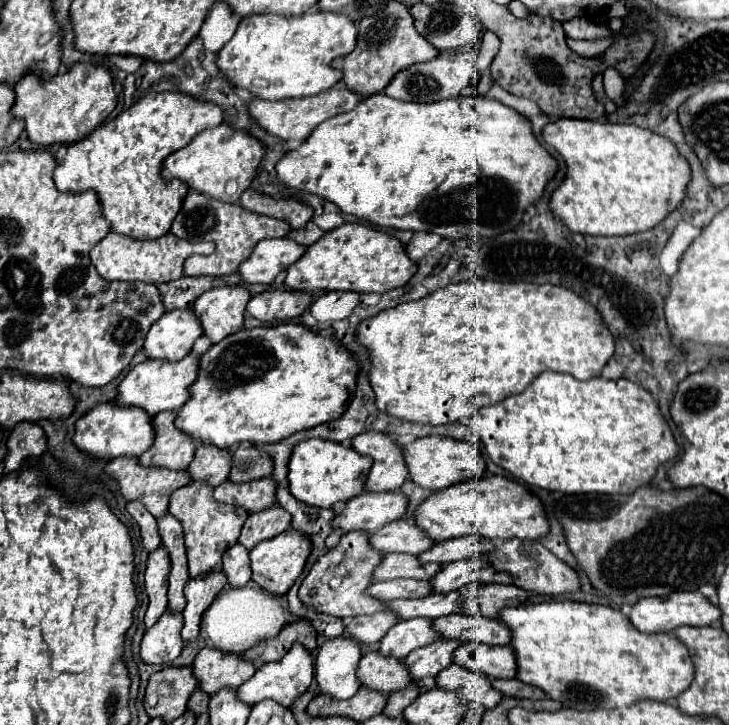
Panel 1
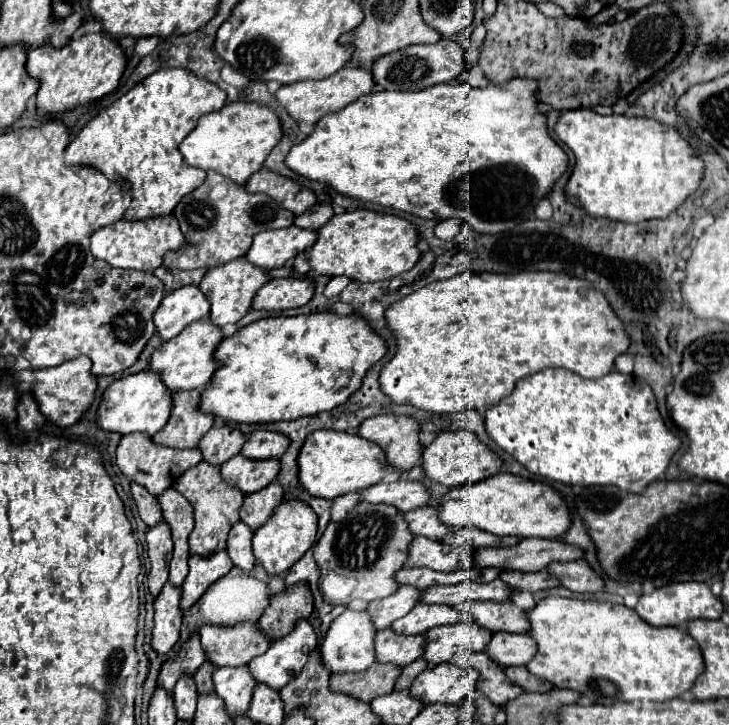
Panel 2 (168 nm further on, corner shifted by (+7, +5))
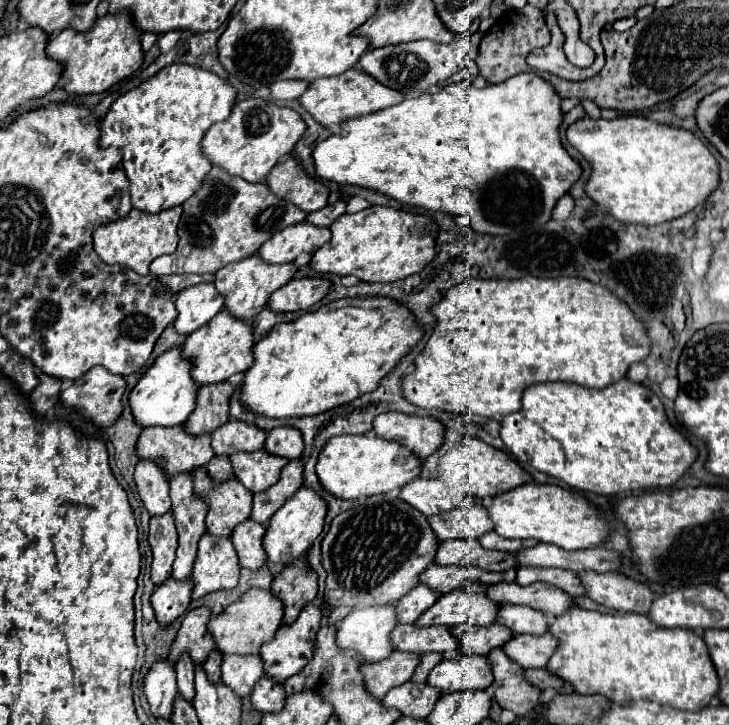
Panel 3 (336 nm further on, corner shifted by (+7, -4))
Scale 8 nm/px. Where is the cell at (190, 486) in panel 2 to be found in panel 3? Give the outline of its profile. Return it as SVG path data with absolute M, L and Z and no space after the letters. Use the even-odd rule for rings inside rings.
M193 470L195 474L195 494L203 496L209 504L207 532L213 536L229 536L237 524L251 516L253 494L237 480L215 484L207 470Z

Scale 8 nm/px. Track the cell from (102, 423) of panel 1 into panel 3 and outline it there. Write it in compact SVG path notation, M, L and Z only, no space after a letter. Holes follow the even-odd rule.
M173 346L167 352L163 352L155 364L141 376L137 386L133 388L129 396L129 404L133 410L135 422L139 426L177 426L183 424L189 414L195 410L195 398L199 392L199 384L195 384L191 376L193 364L183 356L181 346Z

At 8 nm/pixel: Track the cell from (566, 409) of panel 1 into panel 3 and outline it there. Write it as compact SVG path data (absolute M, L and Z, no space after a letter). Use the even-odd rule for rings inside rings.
M623 378L603 390L593 390L561 380L535 384L525 390L523 408L503 418L501 438L523 464L529 464L557 480L563 480L577 490L603 496L617 496L635 488L669 488L681 480L681 476L699 456L699 448L671 426L665 408L655 392L645 384L631 382L629 378Z

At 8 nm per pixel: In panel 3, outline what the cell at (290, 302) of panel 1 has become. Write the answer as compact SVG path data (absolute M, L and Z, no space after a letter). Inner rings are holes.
M293 278L289 284L279 288L271 300L269 308L273 312L297 312L307 310L313 304L321 302L331 288L331 282L327 278Z

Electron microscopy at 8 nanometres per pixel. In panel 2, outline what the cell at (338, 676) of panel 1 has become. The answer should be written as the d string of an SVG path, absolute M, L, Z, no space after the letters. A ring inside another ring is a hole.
M347 609L343 615L339 615L331 623L331 627L329 627L329 631L323 639L323 645L319 647L325 669L329 669L333 675L365 671L375 661L375 657L373 657L373 637L375 637L375 633L377 631L371 625L371 619L367 617L367 611Z

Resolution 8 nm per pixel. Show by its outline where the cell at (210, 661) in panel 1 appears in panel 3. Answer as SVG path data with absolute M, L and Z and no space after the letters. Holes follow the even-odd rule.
M251 588L229 604L221 614L213 616L207 624L215 638L217 650L223 654L259 654L263 642L271 640L283 622L283 602L269 590Z

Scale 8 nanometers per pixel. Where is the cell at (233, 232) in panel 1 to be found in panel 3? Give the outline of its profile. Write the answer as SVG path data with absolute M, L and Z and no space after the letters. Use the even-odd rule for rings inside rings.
M213 166L207 176L201 182L203 186L183 204L183 218L179 222L179 246L171 256L161 256L155 258L149 264L151 274L163 276L163 274L205 274L205 272L217 272L221 266L227 266L229 262L239 262L247 256L253 256L259 246L263 242L267 242L273 234L277 234L279 230L295 224L295 222L303 222L305 220L305 212L301 208L297 208L295 204L275 196L267 182L247 182L239 176L231 176L227 174L227 170L223 170L221 166Z

